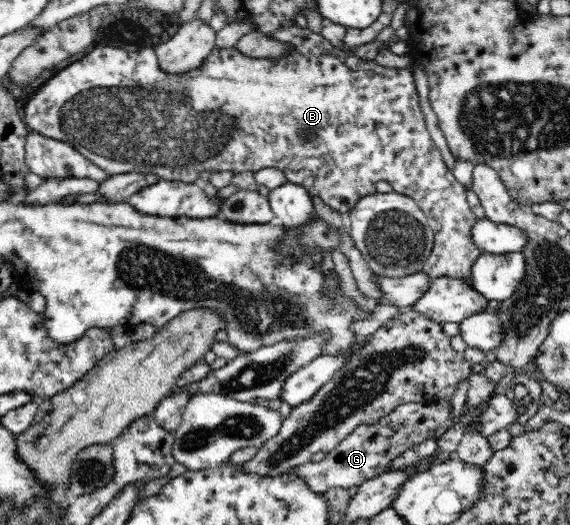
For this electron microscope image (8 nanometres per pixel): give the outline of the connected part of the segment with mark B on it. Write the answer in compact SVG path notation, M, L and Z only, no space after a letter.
M301 22L292 23L292 25L282 28L279 37L282 41L293 45L292 51L286 57L256 59L244 55L236 47L221 50L214 48L200 67L185 74L162 72L158 66L158 56L152 49L128 52L116 49L116 47L96 47L83 58L72 62L60 71L55 71L48 77L47 81L42 81L39 84L24 107L24 115L26 116L24 123L28 129L32 128L38 134L72 145L88 160L94 162L100 170L108 172L112 176L131 172L148 173L160 176L162 180L198 183L199 174L203 172L233 171L236 175L243 171L256 173L263 168L274 167L286 175L289 183L304 186L310 196L318 197L332 209L344 213L349 212L359 199L366 197L366 195L375 195L377 193L375 184L378 181L387 181L394 188L394 192L412 198L418 207L422 208L422 212L424 212L429 226L434 232L434 246L431 255L428 255L426 259L423 272L434 278L448 276L468 280L472 273L472 266L476 263L476 259L482 255L482 251L472 239L472 228L478 218L466 200L465 187L455 179L444 162L440 149L436 147L428 129L426 129L426 123L418 104L418 92L416 92L412 67L389 69L376 64L374 60L358 60L352 55L352 52L334 48L324 36L313 33Z

